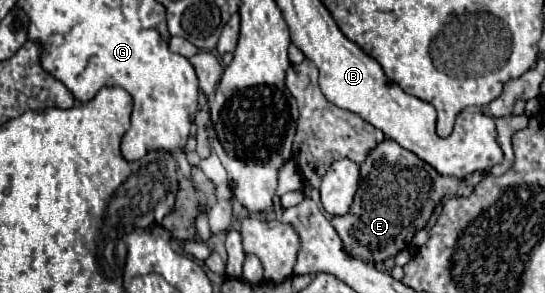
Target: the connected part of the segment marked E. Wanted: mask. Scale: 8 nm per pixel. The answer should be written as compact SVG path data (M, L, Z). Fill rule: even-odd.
M385 139L381 145L377 145L377 149L373 149L373 153L369 153L365 163L361 165L361 183L359 183L359 191L355 193L355 201L353 201L351 211L345 217L333 217L331 223L333 223L335 231L339 233L339 237L343 239L347 253L351 253L353 257L363 259L365 263L383 261L383 259L395 257L401 249L407 247L413 233L427 225L435 205L441 199L447 199L451 195L469 195L473 185L483 177L484 173L479 171L471 174L471 177L467 177L467 179L443 177L431 165L421 161L417 155L403 149L399 143L395 143L391 139Z

